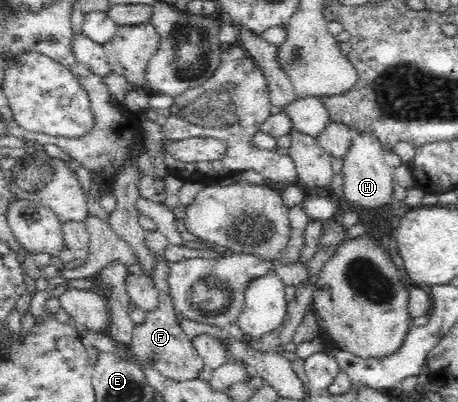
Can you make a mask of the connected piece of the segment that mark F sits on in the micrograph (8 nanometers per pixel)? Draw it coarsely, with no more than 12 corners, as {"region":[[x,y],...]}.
{"region":[[158,230],[144,243],[156,255],[157,308],[134,325],[128,351],[172,380],[205,367],[173,312]]}

